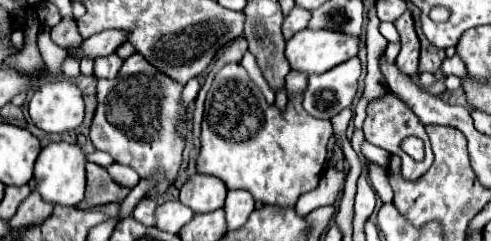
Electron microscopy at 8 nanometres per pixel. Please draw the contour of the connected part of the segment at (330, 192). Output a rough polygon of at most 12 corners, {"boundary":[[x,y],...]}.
{"boundary":[[328,167],[320,185],[304,193],[296,211],[334,205],[344,191],[346,173]]}

